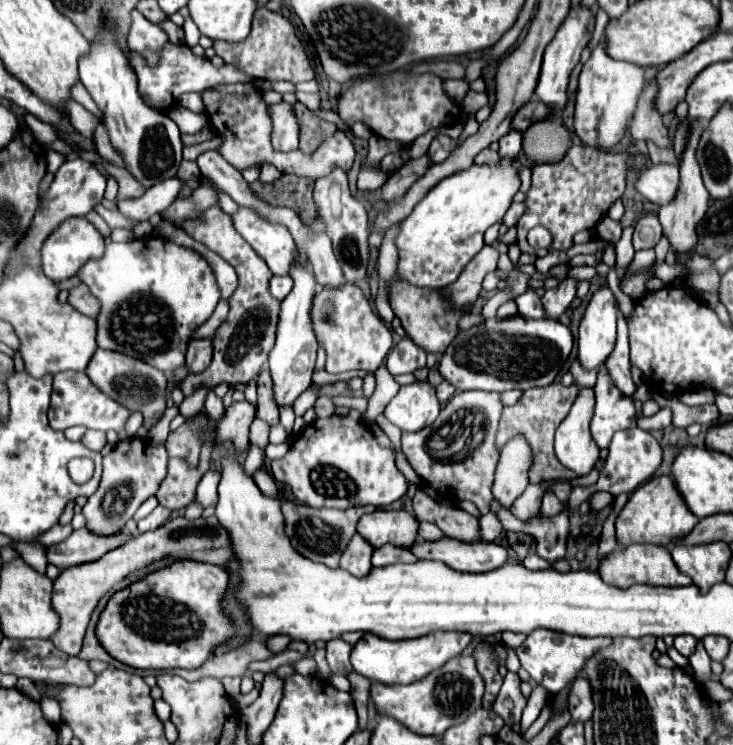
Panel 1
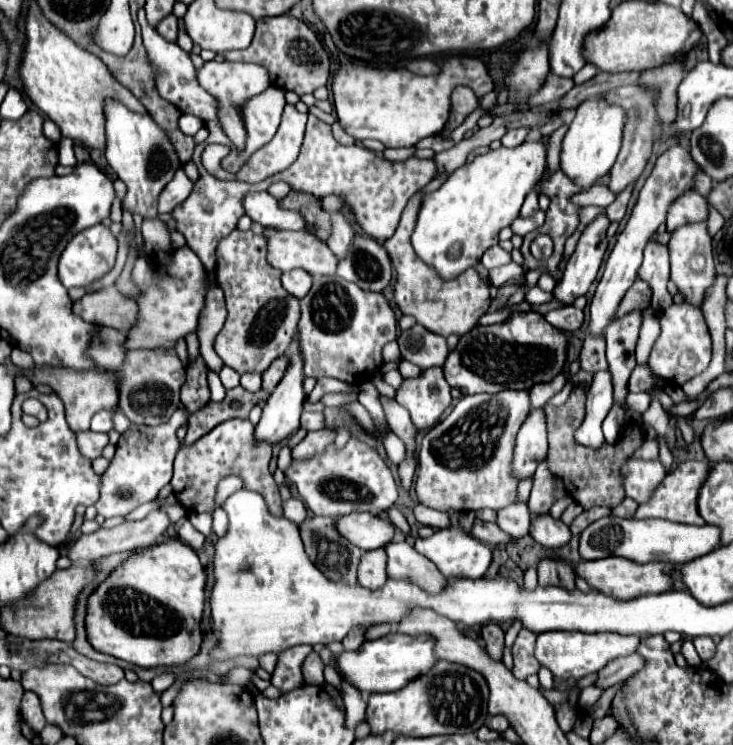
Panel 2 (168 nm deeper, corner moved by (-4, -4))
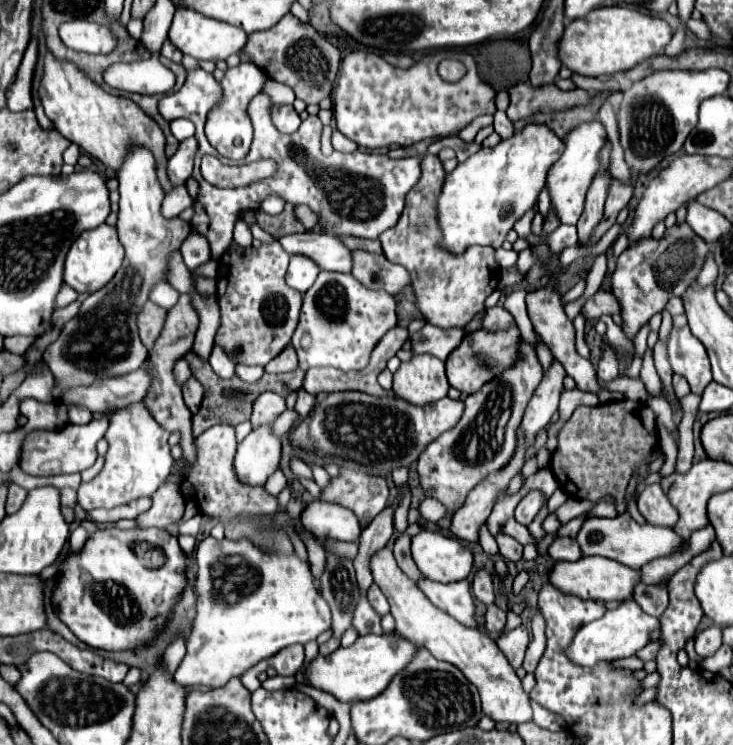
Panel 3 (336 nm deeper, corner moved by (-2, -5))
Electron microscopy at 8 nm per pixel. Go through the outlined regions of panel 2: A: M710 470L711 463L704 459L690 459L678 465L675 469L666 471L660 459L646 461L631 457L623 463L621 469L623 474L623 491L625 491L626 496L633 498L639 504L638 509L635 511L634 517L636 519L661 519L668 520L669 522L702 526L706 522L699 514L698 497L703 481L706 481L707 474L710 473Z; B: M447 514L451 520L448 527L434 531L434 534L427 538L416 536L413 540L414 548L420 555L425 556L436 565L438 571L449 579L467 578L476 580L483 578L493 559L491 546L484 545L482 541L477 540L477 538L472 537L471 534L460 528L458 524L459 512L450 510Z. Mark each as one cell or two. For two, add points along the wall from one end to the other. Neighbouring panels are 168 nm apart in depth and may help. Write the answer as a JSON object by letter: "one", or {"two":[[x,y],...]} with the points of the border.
{"A":{"two":[[667,471],[650,494],[650,497],[639,504]]},"B":"one"}

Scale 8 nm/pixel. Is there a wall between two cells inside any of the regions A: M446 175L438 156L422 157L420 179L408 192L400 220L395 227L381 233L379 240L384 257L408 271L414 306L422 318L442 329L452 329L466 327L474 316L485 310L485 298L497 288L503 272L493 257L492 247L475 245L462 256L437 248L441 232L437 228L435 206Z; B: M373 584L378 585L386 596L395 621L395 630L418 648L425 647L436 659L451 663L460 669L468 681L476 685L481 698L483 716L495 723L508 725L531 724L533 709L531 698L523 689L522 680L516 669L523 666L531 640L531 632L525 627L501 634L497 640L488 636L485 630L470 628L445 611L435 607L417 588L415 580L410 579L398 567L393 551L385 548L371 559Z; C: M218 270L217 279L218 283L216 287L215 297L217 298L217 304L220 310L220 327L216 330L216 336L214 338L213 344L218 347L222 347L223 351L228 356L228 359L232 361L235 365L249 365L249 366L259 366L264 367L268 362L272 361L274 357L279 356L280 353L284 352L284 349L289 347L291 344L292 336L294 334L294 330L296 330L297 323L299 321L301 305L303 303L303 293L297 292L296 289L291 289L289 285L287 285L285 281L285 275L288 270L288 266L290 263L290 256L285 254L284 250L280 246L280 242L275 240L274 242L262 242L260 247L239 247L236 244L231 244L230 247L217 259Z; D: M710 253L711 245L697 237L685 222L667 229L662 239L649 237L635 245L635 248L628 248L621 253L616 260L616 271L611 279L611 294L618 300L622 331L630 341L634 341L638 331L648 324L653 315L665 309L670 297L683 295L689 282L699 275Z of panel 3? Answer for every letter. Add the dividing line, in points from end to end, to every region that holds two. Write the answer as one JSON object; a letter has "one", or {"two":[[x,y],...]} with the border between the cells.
{"A":"one","B":{"two":[[495,640],[494,642],[505,656],[507,662],[515,669]]},"C":"one","D":"one"}

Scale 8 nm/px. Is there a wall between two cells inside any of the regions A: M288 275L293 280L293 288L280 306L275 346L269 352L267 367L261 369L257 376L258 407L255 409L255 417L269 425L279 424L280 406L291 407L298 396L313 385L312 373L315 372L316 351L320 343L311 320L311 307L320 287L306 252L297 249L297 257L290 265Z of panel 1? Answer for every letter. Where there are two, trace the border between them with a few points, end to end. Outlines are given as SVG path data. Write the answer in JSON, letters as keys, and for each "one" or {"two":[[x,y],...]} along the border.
{"A":{"two":[[267,367],[273,384],[273,400],[279,406]]}}

